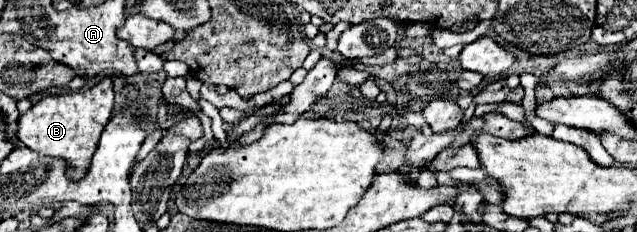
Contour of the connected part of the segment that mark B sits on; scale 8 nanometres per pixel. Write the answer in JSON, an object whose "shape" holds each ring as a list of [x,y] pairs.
{"shape":[[[105,76],[89,90],[43,96],[19,118],[17,138],[21,140],[23,146],[37,150],[41,156],[49,154],[55,158],[63,158],[71,170],[69,176],[79,180],[91,162],[91,154],[95,152],[99,134],[103,132],[103,126],[109,122],[111,112],[113,112],[113,82],[109,76]]]}

